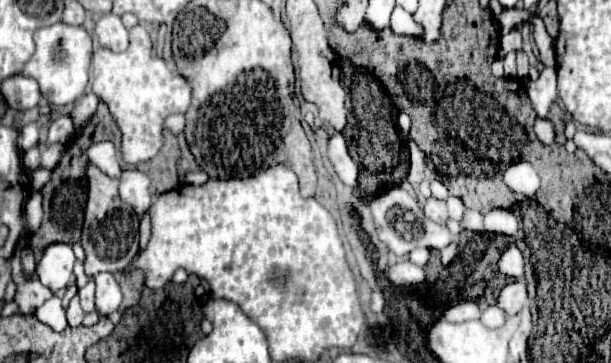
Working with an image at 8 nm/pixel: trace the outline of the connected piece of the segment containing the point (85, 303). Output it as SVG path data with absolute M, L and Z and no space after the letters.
M90 281L86 287L78 289L78 295L80 295L82 309L84 309L86 313L90 313L90 311L96 309L96 305L94 305L94 283L92 283L92 281Z

